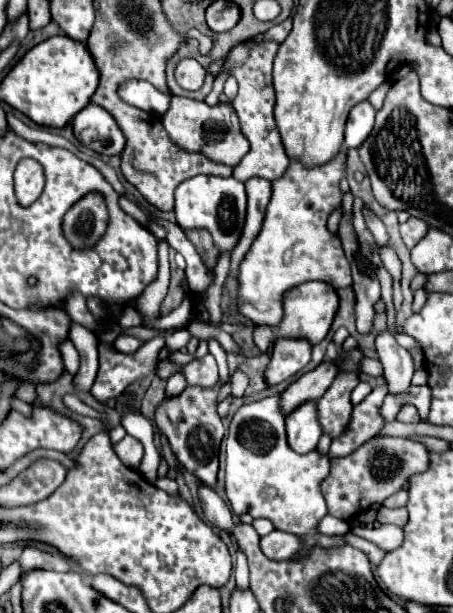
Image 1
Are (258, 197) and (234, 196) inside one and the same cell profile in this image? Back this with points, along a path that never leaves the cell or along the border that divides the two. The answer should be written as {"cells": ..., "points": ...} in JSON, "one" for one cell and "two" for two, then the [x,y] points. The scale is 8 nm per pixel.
{"cells":"two","points":[[232,253],[233,248],[238,244],[241,237],[246,220],[248,200],[244,183]]}

